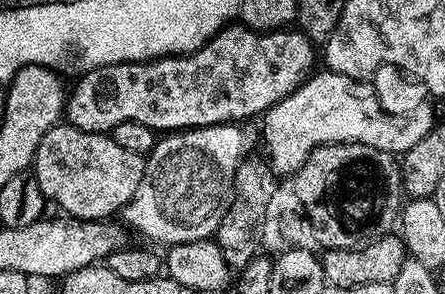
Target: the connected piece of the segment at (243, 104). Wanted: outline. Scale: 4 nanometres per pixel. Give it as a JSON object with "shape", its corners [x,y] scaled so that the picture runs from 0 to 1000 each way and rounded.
{"shape":[[[521,75],[499,95],[470,143],[461,143],[443,167],[440,177],[422,177],[416,190],[362,190],[355,204],[324,211],[303,204],[294,218],[229,218],[225,231],[207,231],[189,241],[187,262],[169,286],[169,303],[157,303],[155,323],[146,340],[146,408],[166,435],[180,435],[193,449],[238,449],[247,452],[252,435],[272,429],[272,415],[317,415],[326,429],[351,442],[418,442],[425,435],[467,435],[474,422],[517,422],[521,415],[546,415],[537,408],[555,408],[562,395],[580,398],[584,388],[613,364],[618,354],[631,350],[652,313],[663,313],[674,286],[701,255],[703,235],[712,218],[712,163],[699,146],[694,126],[683,109],[656,102],[654,95],[631,95],[625,109],[571,109],[566,95],[557,95],[544,75]]]}

